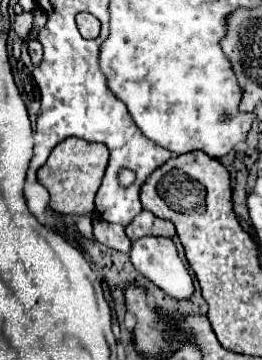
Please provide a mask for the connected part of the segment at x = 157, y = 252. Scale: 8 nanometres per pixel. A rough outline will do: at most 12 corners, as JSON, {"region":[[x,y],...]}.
{"region":[[169,237],[137,239],[133,267],[169,297],[193,299]]}

